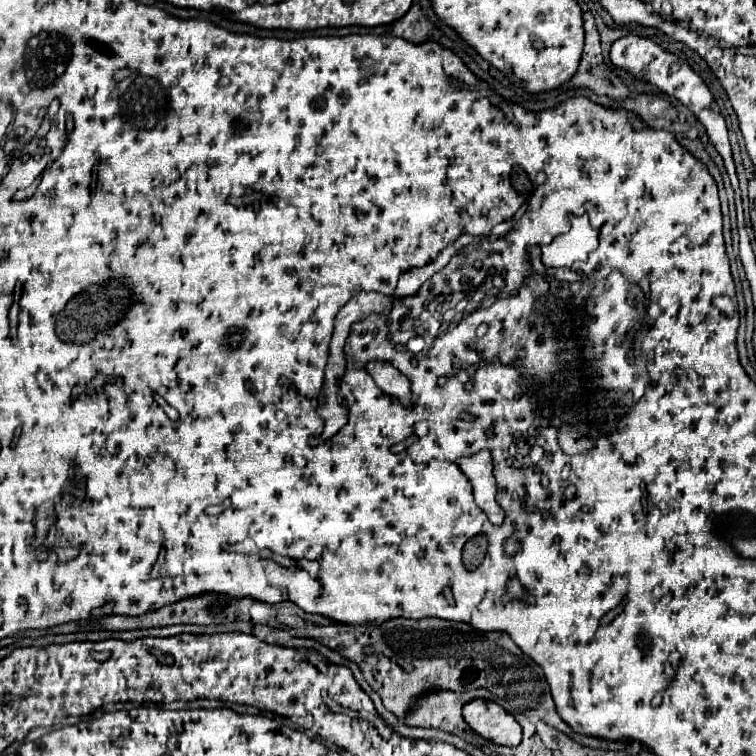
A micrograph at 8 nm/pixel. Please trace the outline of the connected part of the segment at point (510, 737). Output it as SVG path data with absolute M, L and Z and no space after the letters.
M472 699L462 707L462 715L472 731L496 745L516 747L522 739L518 721L512 717L512 713L506 713L504 707L494 701Z

